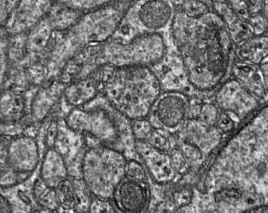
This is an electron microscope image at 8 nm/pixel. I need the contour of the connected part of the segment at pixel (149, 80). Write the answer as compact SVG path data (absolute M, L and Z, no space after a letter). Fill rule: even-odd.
M145 66L117 68L101 90L130 120L144 119L161 93L160 83Z

